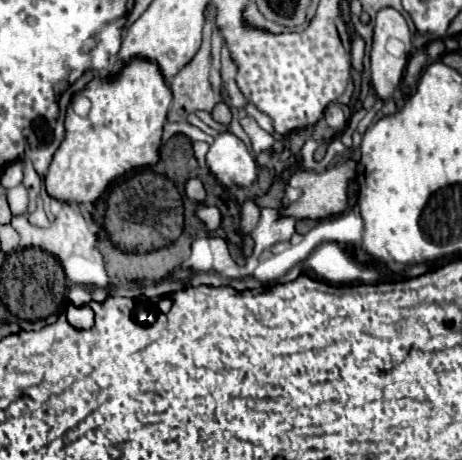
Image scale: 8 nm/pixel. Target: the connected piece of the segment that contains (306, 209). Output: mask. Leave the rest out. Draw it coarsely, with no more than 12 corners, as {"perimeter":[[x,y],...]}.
{"perimeter":[[348,160],[322,174],[297,170],[289,186],[302,196],[286,206],[294,218],[338,216],[348,204]]}

